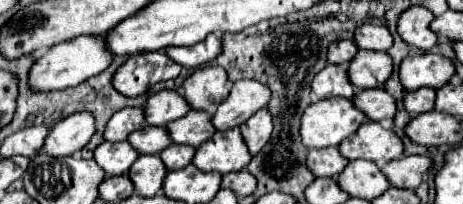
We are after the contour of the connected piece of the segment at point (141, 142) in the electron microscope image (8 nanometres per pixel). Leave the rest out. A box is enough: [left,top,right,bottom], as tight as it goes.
[128,125,172,155]

